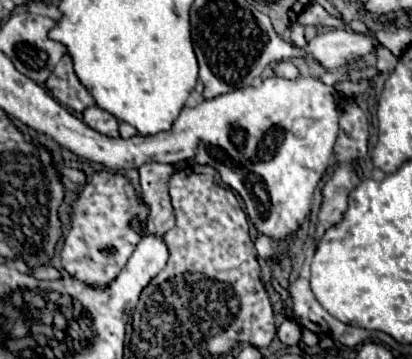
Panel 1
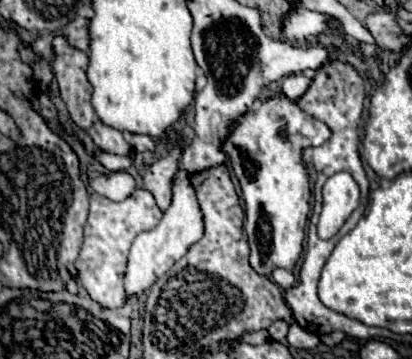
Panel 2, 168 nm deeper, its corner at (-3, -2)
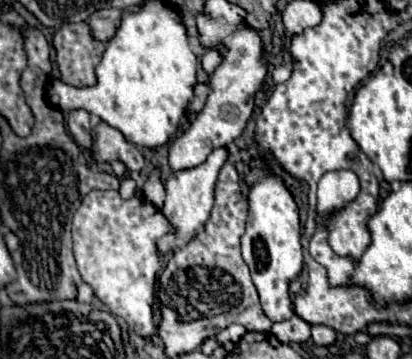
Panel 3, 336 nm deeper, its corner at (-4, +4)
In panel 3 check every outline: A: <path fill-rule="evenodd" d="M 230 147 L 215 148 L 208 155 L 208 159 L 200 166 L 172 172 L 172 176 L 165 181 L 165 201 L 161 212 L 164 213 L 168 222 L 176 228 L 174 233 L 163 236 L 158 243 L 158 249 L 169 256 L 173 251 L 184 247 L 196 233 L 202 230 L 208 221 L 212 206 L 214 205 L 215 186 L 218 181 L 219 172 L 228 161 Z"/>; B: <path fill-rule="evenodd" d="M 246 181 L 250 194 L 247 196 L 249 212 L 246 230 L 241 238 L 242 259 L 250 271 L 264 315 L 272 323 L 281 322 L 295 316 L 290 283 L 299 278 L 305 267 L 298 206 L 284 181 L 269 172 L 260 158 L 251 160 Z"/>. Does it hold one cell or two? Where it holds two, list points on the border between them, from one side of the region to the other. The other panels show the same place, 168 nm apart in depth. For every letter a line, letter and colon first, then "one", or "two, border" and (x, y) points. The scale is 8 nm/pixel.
A: one
B: one

